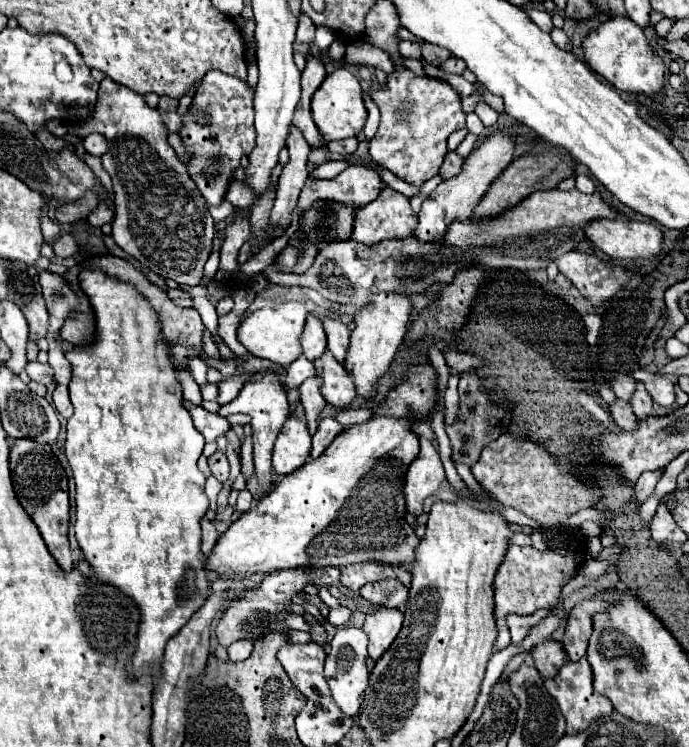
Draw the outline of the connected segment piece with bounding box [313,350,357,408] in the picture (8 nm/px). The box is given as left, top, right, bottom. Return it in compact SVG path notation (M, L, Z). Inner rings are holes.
M325 350L319 358L313 360L317 376L321 378L321 394L335 408L347 408L357 396L355 384L345 368L335 360L335 356Z

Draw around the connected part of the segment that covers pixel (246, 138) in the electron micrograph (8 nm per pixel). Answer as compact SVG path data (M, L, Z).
M209 70L205 78L201 80L201 86L197 88L193 102L189 110L183 116L177 112L161 112L163 122L169 132L179 134L181 126L181 138L185 146L189 148L191 164L187 164L189 174L201 194L205 196L209 206L217 206L223 202L223 196L227 192L227 186L231 180L243 180L244 169L239 166L239 160L247 156L255 148L255 126L253 126L253 90L247 82L237 80L235 76L229 76L221 70Z

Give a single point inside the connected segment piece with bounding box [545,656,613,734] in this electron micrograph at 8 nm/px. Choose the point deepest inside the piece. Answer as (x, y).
(573, 686)

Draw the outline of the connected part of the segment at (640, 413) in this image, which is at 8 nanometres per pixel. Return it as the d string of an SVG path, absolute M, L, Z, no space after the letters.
M637 382L637 390L635 390L635 394L633 394L631 406L633 406L633 410L635 410L635 414L637 414L639 420L649 418L651 412L653 412L653 400L651 400L651 396L645 392L645 386L643 386L641 382Z

